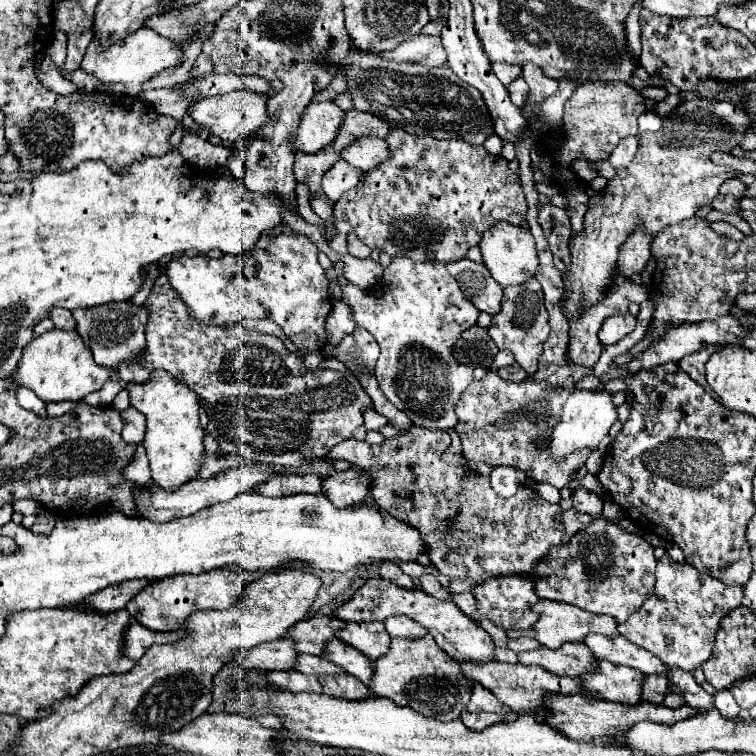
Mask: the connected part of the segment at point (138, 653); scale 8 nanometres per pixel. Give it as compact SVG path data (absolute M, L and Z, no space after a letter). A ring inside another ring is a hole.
M132 621L128 625L128 629L124 631L124 657L136 661L142 657L142 653L156 643L176 643L182 637L188 637L190 633L186 629L178 629L178 631L168 631L168 633L156 633L146 629L144 625L140 625L138 621Z

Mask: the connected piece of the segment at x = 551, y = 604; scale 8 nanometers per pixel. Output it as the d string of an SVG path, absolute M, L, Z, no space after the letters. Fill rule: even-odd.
M540 599L530 609L538 615L538 621L532 625L536 631L534 639L548 649L556 649L564 641L582 641L588 633L602 633L608 637L618 635L612 617L588 613L574 605Z

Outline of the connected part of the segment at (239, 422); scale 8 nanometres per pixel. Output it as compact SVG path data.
M164 275L156 279L152 293L146 299L146 307L150 309L146 327L146 353L138 363L120 365L120 377L126 383L140 383L148 381L152 371L164 369L176 379L182 379L202 399L210 419L206 433L218 441L224 453L240 453L246 459L254 459L270 467L296 469L300 459L324 459L324 455L334 445L350 439L354 429L364 425L362 413L372 407L372 399L350 371L308 371L302 359L290 353L286 345L272 335L250 331L240 323L230 327L206 327L198 321L192 321L192 317L188 317L188 309L184 309L184 303L168 289Z

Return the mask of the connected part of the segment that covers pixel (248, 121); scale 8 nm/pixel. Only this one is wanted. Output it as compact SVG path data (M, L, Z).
M228 93L220 97L210 97L208 101L196 101L188 105L188 115L196 121L208 127L210 135L220 137L222 141L238 141L240 137L248 137L254 129L264 125L268 121L268 111L266 111L266 95L262 93Z

